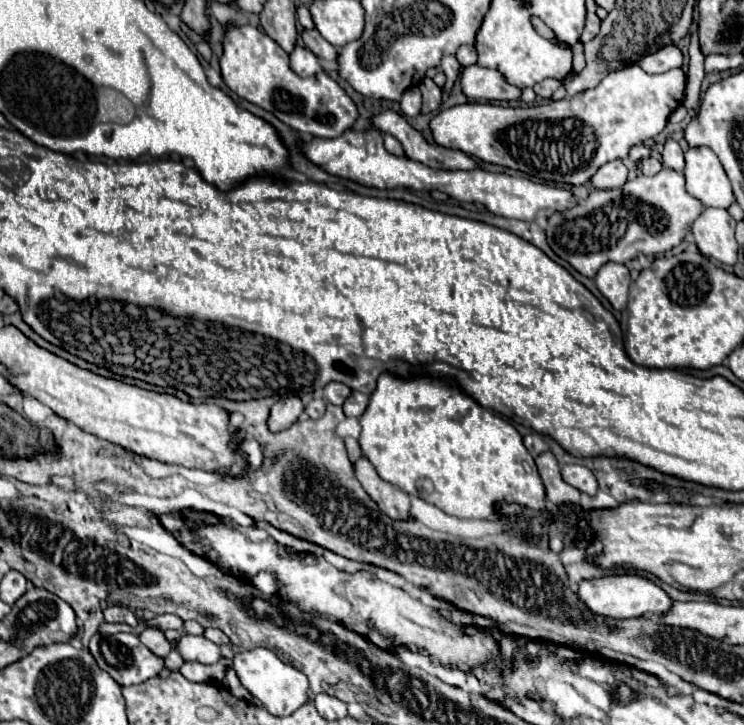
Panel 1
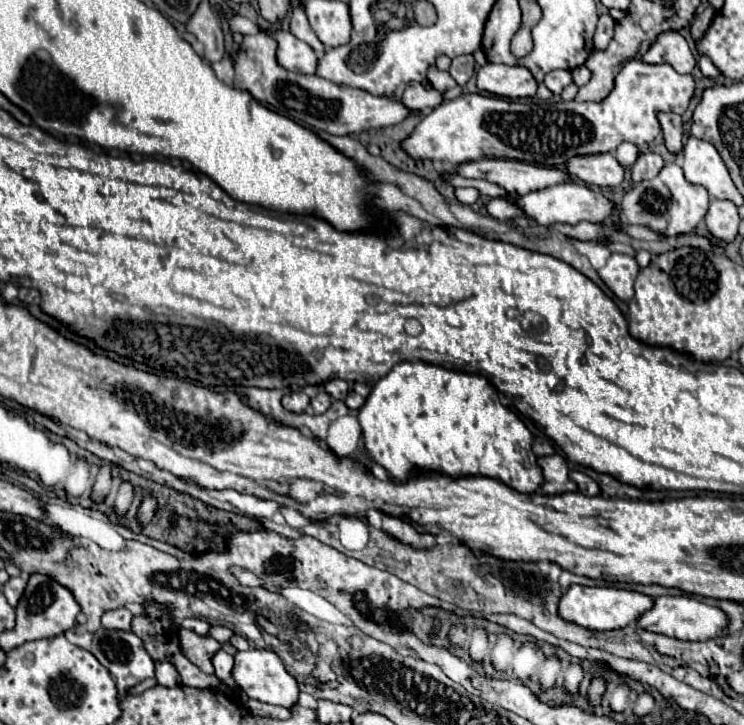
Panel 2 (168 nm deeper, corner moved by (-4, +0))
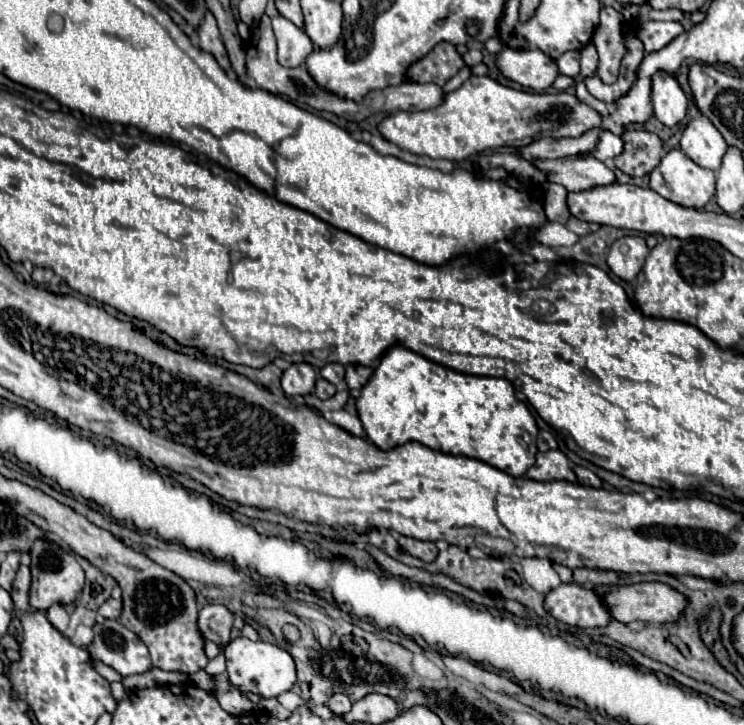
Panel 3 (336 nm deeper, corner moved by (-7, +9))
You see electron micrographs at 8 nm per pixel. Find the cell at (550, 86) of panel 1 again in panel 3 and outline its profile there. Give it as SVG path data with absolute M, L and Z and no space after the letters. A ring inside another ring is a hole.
M564 52L564 56L558 58L560 74L576 78L580 74L580 52Z

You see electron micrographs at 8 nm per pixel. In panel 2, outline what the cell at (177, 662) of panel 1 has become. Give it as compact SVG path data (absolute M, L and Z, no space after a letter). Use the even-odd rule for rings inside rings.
M159 661L157 663L155 677L157 677L157 683L159 685L165 685L165 687L173 687L173 685L179 685L181 683L181 677L177 677L175 665L169 663L169 661Z

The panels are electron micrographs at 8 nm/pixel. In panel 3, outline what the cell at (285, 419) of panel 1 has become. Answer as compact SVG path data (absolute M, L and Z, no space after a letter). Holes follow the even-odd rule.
M290 364L288 370L282 374L282 390L292 396L292 394L310 394L314 392L314 382L316 382L316 370L306 364Z

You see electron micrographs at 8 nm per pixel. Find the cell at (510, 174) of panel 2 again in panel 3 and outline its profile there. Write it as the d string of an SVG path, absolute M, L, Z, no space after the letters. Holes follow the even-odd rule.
M564 158L564 160L534 160L546 172L550 182L562 184L568 192L584 192L588 188L616 184L614 170L606 168L596 158Z

